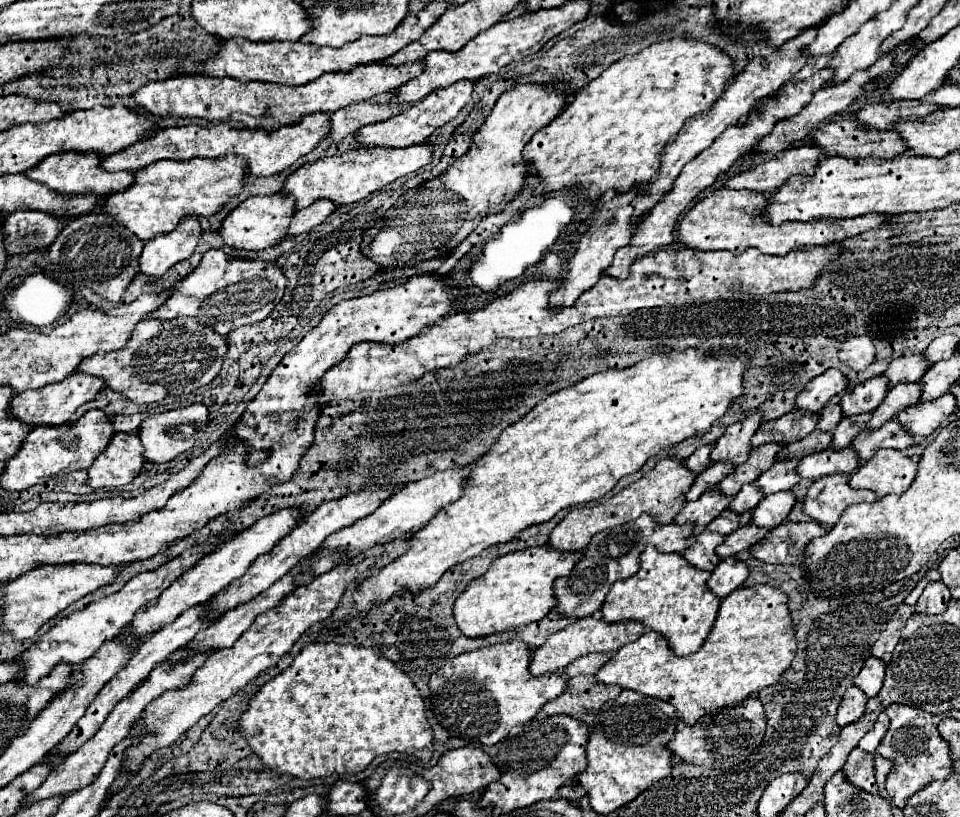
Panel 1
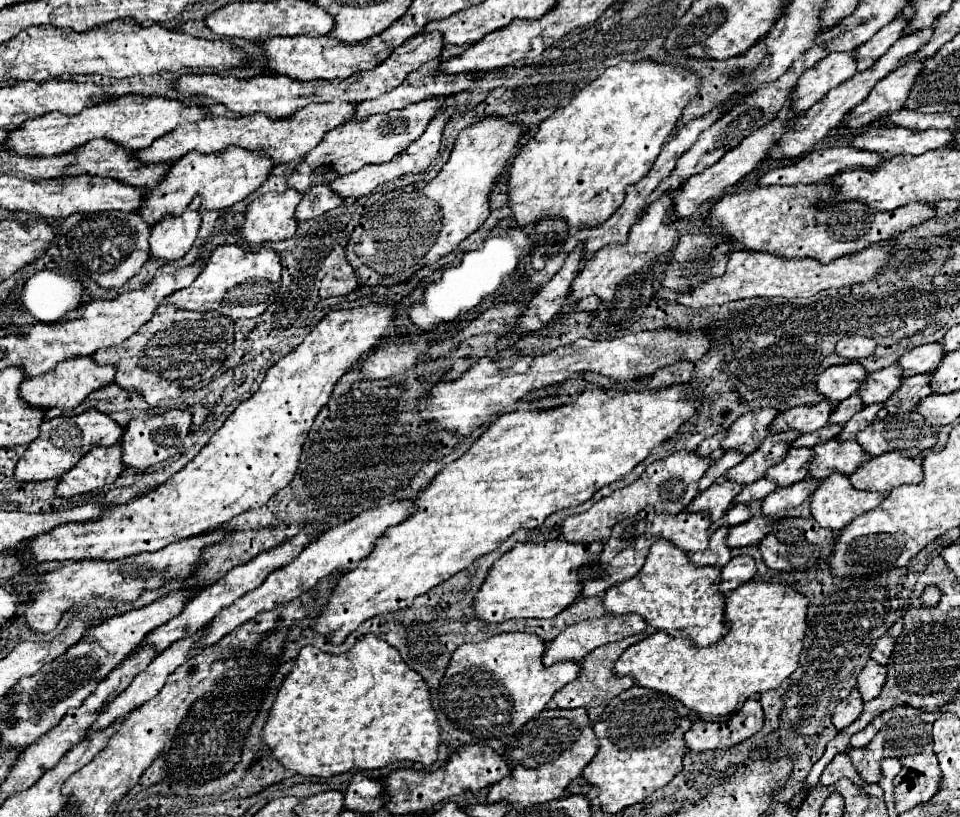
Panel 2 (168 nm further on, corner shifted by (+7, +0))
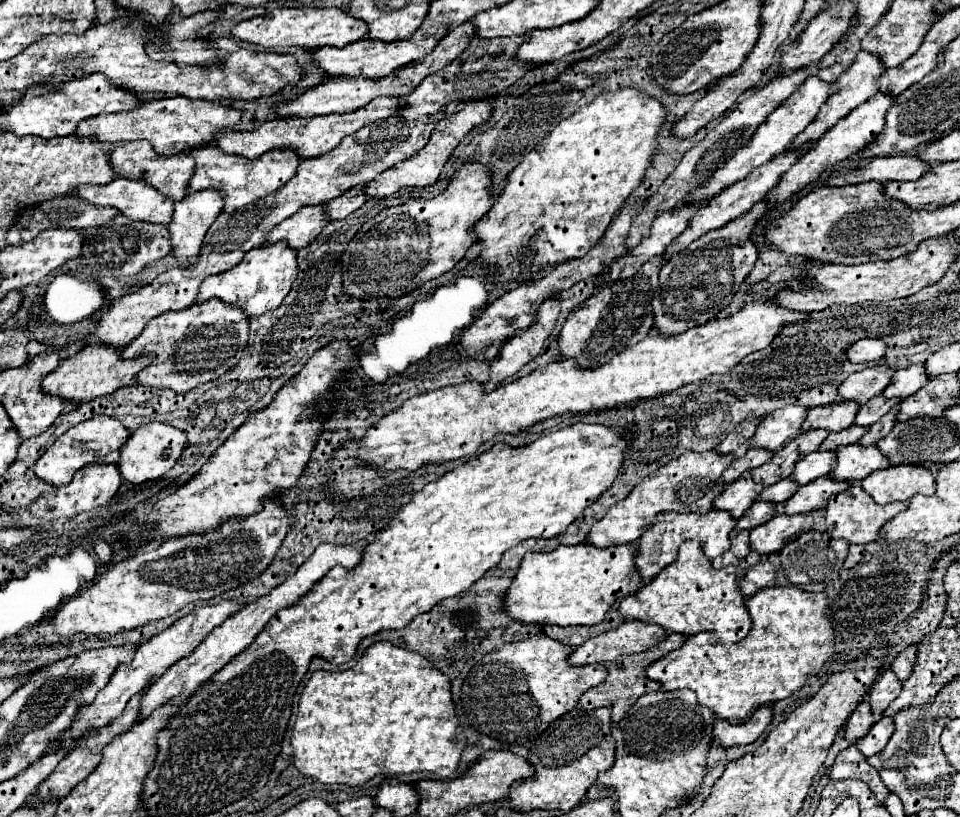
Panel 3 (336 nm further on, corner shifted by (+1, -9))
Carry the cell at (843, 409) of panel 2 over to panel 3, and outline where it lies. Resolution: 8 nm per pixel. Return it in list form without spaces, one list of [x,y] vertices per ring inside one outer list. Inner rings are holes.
[[[882,394],[876,396],[876,398],[872,398],[870,402],[862,404],[862,408],[860,408],[854,424],[858,424],[858,426],[872,426],[874,422],[878,422],[898,402],[902,402],[902,398],[884,398]]]

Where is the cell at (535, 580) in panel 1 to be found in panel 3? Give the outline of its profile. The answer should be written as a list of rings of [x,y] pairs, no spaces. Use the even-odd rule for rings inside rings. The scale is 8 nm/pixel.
[[[576,544],[576,546],[558,546],[552,552],[532,552],[526,554],[518,574],[512,580],[512,586],[504,598],[504,610],[526,624],[598,624],[604,620],[608,608],[630,594],[636,594],[646,582],[642,582],[638,568],[634,566],[636,548],[632,544],[622,546],[608,546],[608,548],[596,548],[592,544]]]

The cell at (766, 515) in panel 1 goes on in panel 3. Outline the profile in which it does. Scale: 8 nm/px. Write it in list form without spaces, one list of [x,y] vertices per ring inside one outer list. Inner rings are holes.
[[[830,476],[816,478],[814,482],[800,486],[798,492],[786,502],[786,514],[806,514],[820,508],[826,508],[826,502],[832,494],[848,490],[850,482],[834,482]]]

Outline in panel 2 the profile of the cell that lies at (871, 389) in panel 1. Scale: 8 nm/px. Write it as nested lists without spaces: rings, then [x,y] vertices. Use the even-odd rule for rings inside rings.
[[[890,365],[874,373],[868,373],[862,389],[858,391],[858,397],[864,401],[864,405],[884,403],[900,387],[900,383],[902,383],[902,369],[898,365]]]

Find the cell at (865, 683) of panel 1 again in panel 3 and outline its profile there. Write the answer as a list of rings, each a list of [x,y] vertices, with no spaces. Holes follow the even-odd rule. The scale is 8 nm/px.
[[[886,670],[872,686],[870,692],[870,706],[872,706],[872,714],[874,718],[882,718],[886,706],[900,694],[902,682],[896,678],[896,674],[892,670]]]

